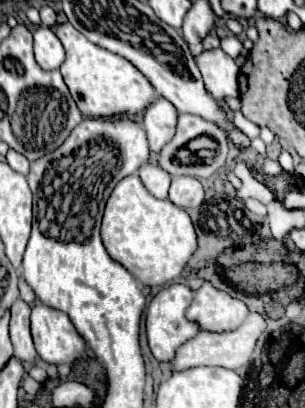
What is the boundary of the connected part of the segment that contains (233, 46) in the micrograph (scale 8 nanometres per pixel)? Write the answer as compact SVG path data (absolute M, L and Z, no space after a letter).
M229 35L229 37L225 37L225 39L221 39L221 49L229 55L229 57L233 57L233 59L237 59L239 57L239 53L241 53L241 41L237 39L237 37L233 37L233 35Z

